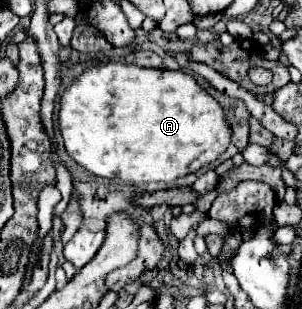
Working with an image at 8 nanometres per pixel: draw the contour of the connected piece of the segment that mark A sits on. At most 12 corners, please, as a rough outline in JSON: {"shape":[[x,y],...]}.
{"shape":[[101,63],[59,101],[97,177],[171,183],[225,151],[183,71]]}

